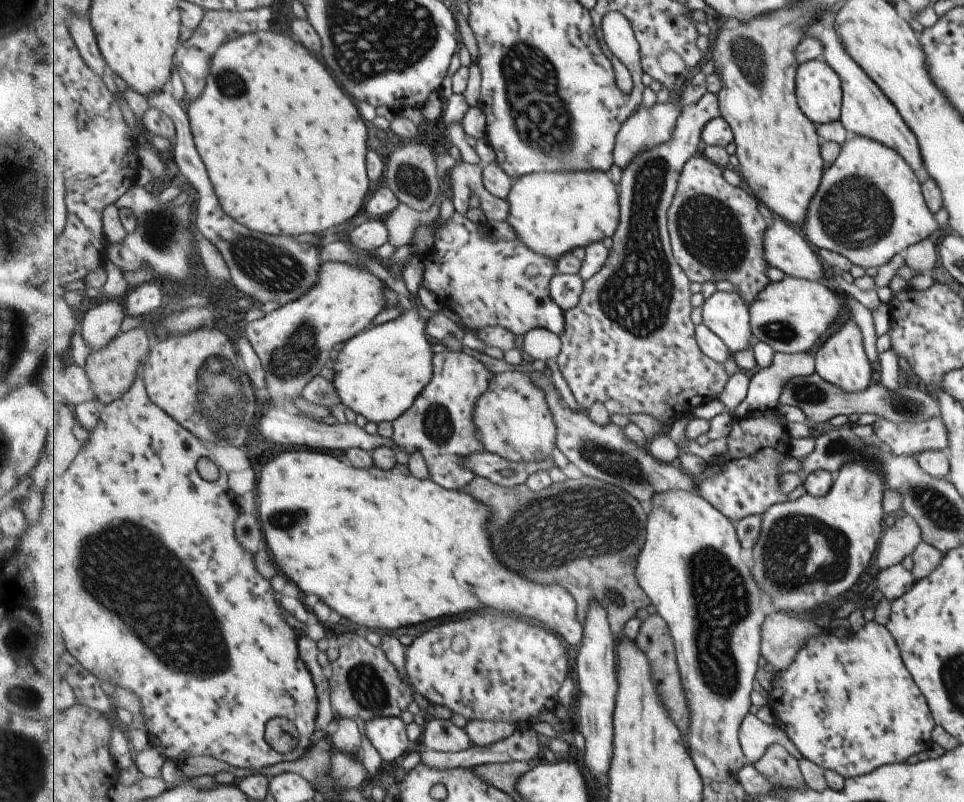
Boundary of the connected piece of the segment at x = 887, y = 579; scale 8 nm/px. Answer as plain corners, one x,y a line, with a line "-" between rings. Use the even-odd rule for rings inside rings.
900,564
879,569
875,576
875,589
877,589
887,601
891,602
899,598
911,589
915,580
909,571
904,570

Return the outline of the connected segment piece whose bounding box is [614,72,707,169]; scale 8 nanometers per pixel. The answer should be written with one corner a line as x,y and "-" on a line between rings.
700,72
696,74
692,83
684,88
683,94
676,102
655,103
650,108
645,108
645,106
637,108
637,111
633,112
633,115
629,116
629,119
623,124
616,137
614,164
621,169
627,169
636,160
636,157
643,152
651,151
674,140
678,121
682,118
684,112
687,108
697,105
707,94
707,78
705,77
705,74

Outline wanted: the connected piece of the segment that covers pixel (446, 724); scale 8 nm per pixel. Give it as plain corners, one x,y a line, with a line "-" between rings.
427,718
423,725
423,743
428,749
447,753
459,753
471,748
466,728
459,728
451,720

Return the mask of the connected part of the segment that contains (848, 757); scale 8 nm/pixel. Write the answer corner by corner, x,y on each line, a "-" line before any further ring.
871,620
847,638
837,638
830,630
808,639
796,660
786,670
775,673
769,706
775,721
786,730
796,748
816,766
833,770
843,779
869,774
873,768
905,763
909,756
925,750
934,728
926,701
905,669
891,634

